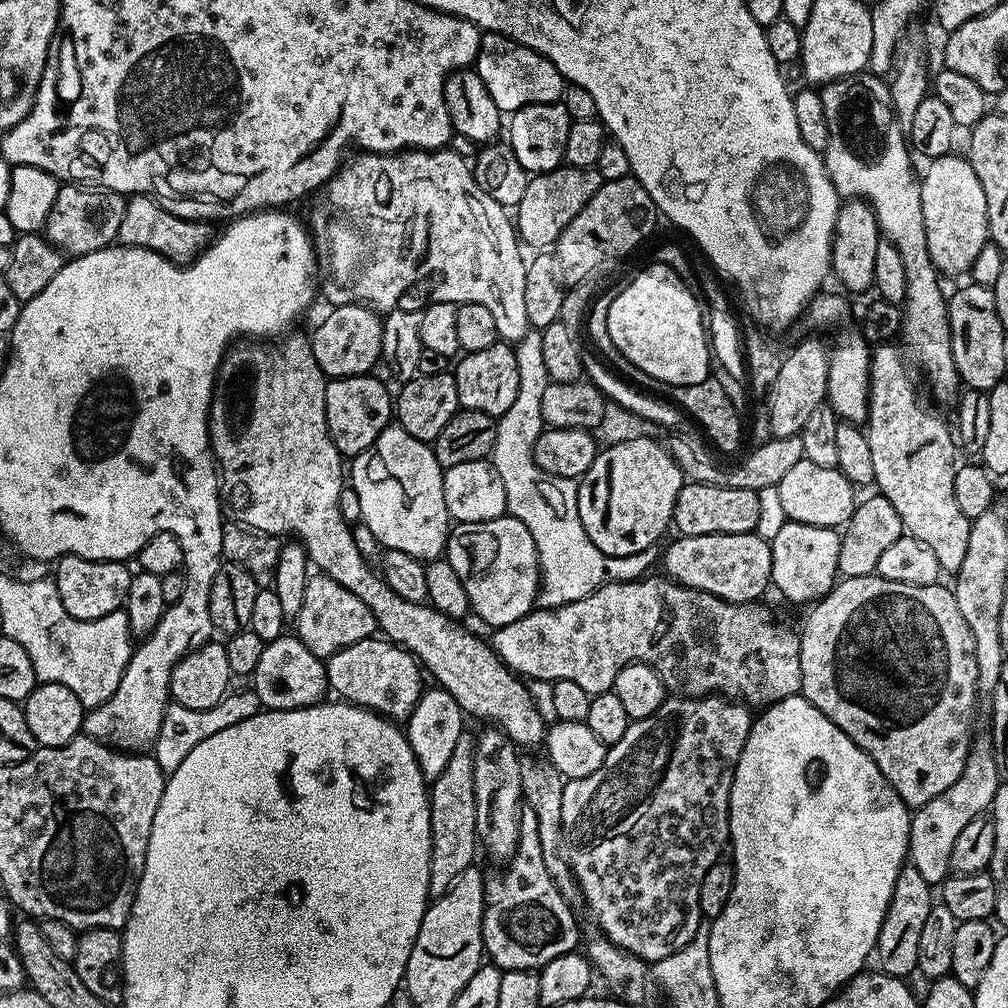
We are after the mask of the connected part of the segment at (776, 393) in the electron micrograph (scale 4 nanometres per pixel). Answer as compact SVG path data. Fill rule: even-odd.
M804 340L789 356L785 355L780 362L778 378L774 378L774 386L770 386L766 393L768 399L768 428L772 436L798 436L802 426L806 426L810 414L816 407L825 403L828 394L828 353L816 340Z

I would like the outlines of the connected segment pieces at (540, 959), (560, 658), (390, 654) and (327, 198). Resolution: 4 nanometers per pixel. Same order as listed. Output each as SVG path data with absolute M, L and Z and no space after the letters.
M525 807L521 811L520 844L505 868L508 869L501 876L489 875L484 881L484 950L487 959L505 972L539 970L550 958L573 951L581 943L582 932L580 936L576 929L573 905L562 898L546 870L546 862L542 862L542 842L538 842L534 810Z
M663 575L651 576L619 584L603 584L594 590L594 594L561 608L537 607L518 618L518 622L495 629L490 636L492 649L500 655L500 661L521 678L574 682L591 697L612 691L612 684L627 664L650 666L665 689L677 696L719 694L735 698L752 710L763 710L779 700L801 695L799 635L775 624L763 603L726 602L714 594L694 590Z
M369 638L362 642L354 642L354 646L346 646L333 656L327 657L324 660L324 669L329 689L333 693L336 691L341 701L356 704L359 708L368 708L371 712L378 712L393 722L407 721L408 715L420 701L420 695L426 690L426 683L424 684L426 676L420 661L405 648L401 648L387 638Z
M451 147L437 148L435 150L405 150L399 154L381 154L379 152L361 151L360 156L345 159L340 165L340 169L328 179L328 183L319 189L311 197L312 205L308 208L306 224L310 229L312 246L316 249L316 270L318 273L318 288L329 300L329 305L338 304L367 304L373 310L391 310L401 303L407 288L415 286L419 280L428 280L432 276L432 300L450 302L457 306L461 304L477 304L486 306L490 314L494 314L494 322L498 322L498 334L500 340L504 342L515 342L524 337L530 330L528 319L526 318L526 256L520 253L522 249L521 241L516 235L516 225L513 217L509 215L506 208L500 205L482 190L475 180L473 165L468 164L459 156L452 152Z

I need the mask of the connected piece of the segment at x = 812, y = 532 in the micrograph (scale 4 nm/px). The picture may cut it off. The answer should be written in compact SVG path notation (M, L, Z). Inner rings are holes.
M788 520L774 534L770 541L772 546L772 579L773 589L777 588L788 600L796 604L811 605L824 597L838 582L838 550L841 533L834 528L806 526L802 522Z

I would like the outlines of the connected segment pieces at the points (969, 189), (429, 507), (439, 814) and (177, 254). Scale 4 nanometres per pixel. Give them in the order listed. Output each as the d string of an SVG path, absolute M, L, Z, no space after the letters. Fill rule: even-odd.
M963 155L939 156L930 162L926 176L919 178L922 194L922 222L926 222L926 246L937 273L960 276L971 269L973 262L989 243L986 222L986 194L978 174Z
M392 422L378 434L374 451L367 460L368 476L351 477L350 480L358 494L363 526L372 531L373 538L385 549L393 548L421 562L443 557L450 517L442 490L444 469L432 453L432 444L416 440L399 423Z
M465 734L458 738L458 746L454 746L454 754L450 762L446 762L446 770L431 781L430 795L430 830L432 831L432 853L430 854L430 882L428 895L438 898L446 894L446 890L462 874L462 870L473 867L478 852L476 835L476 803L474 802L474 740Z
M136 194L125 203L118 240L121 245L154 250L176 264L185 265L195 260L213 239L214 232L208 228L211 227L207 223L184 220L172 212L167 212L163 203L147 194Z

